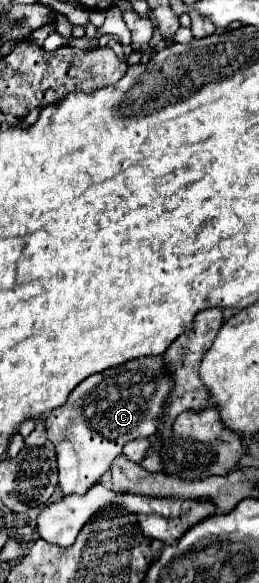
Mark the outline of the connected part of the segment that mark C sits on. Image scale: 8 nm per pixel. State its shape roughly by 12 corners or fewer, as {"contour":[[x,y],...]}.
{"contour":[[143,356],[85,378],[47,420],[63,496],[157,434],[171,374]]}

